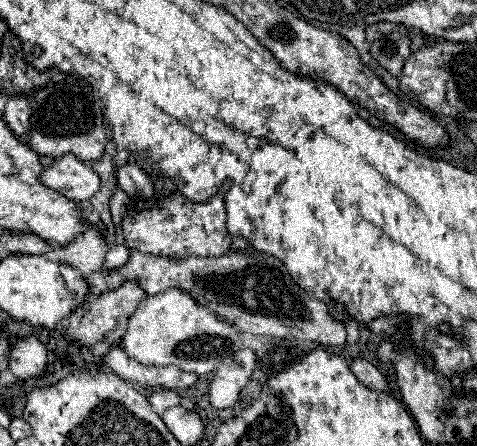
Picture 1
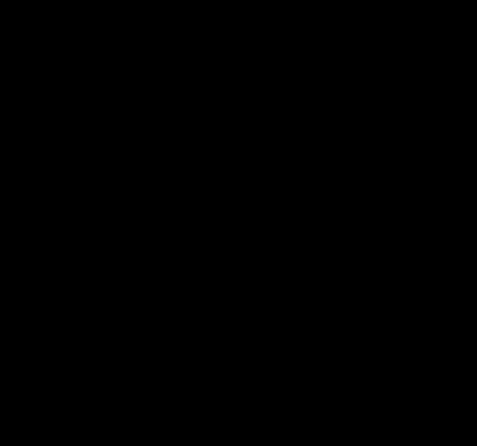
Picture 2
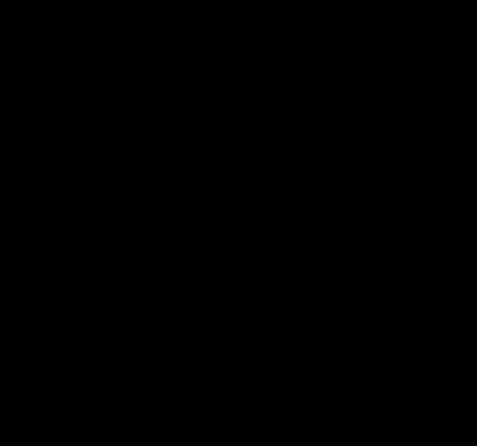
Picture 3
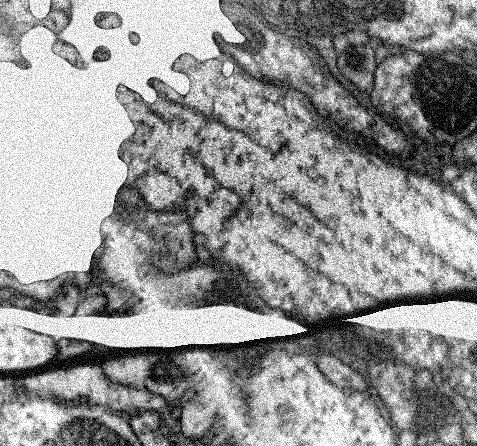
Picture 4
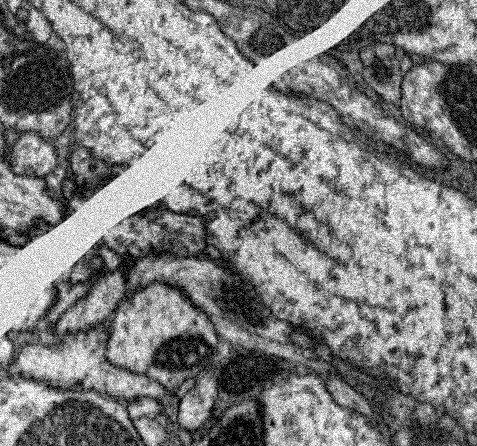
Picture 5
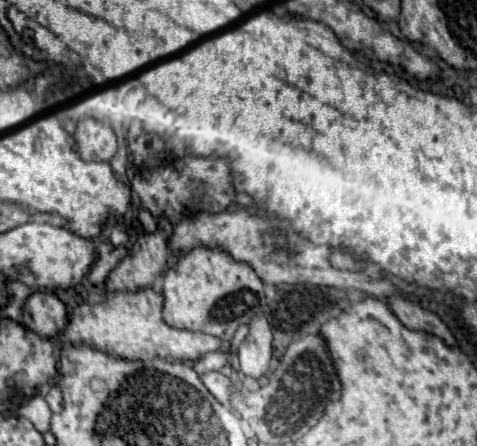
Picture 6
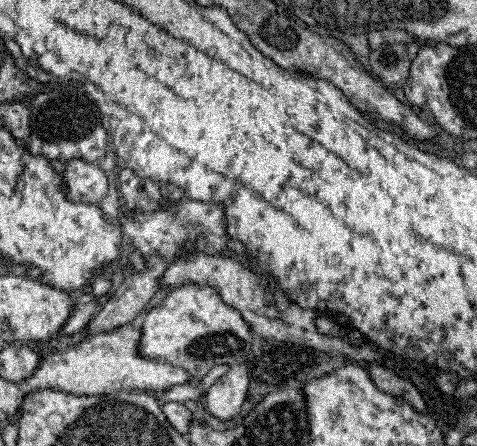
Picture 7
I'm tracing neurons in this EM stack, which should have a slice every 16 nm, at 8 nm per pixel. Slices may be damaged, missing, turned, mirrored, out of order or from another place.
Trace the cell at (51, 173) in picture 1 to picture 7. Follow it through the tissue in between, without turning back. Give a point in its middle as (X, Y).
(85, 182)

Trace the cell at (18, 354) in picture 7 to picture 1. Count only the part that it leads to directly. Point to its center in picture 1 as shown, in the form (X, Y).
(29, 359)

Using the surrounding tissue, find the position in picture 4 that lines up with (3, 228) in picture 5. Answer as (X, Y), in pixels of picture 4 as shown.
(32, 301)

